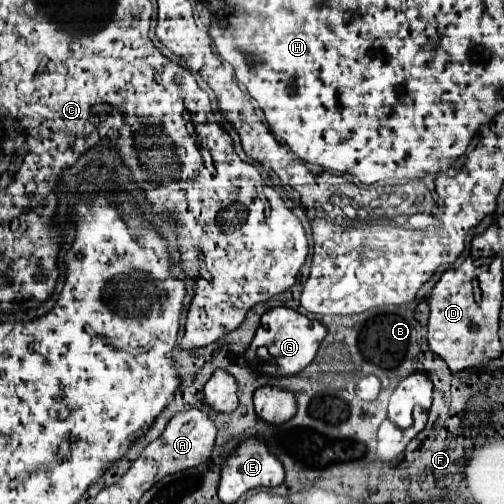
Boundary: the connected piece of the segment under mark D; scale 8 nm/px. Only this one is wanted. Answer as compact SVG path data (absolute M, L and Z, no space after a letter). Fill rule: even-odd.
M466 258L462 266L446 270L428 296L430 320L428 320L428 346L450 368L460 372L464 368L484 364L502 354L498 340L498 316L502 306L502 260L490 262L490 266L474 266L472 258ZM474 280L480 292L474 294Z

